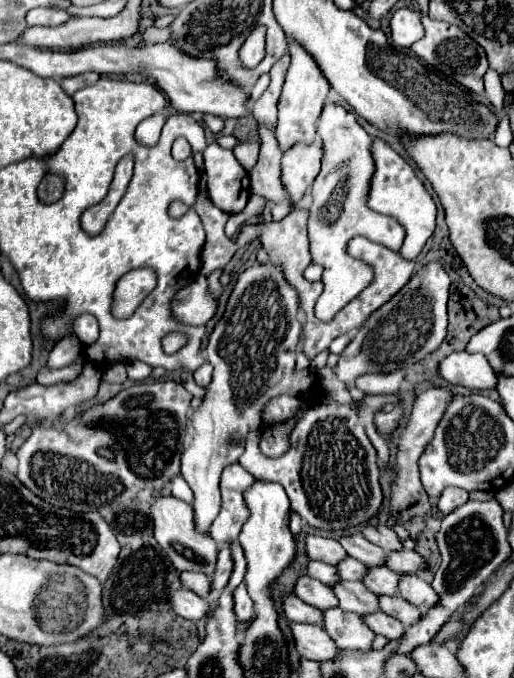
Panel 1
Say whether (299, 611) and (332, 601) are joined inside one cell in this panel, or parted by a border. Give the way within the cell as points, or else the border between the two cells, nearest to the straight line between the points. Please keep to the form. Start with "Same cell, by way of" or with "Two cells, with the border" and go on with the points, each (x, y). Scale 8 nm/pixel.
Two cells, with the border (295, 594), (306, 604), (315, 606), (323, 611)

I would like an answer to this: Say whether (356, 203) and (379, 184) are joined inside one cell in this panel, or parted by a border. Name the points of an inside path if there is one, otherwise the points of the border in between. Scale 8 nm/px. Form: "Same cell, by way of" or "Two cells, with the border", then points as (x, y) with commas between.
Two cells, with the border (373, 139), (370, 150), (374, 159), (374, 173), (372, 178), (370, 178), (367, 207), (374, 212), (391, 216), (404, 227), (405, 238), (398, 253)

